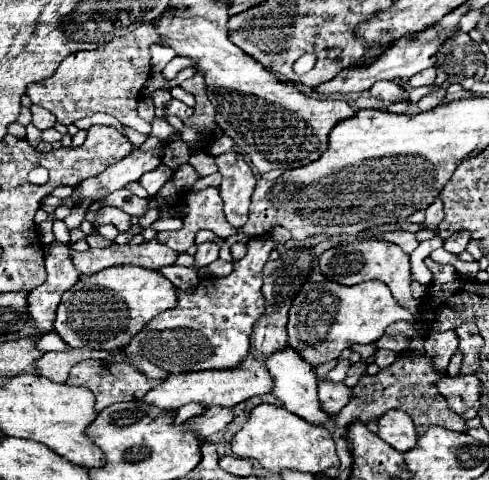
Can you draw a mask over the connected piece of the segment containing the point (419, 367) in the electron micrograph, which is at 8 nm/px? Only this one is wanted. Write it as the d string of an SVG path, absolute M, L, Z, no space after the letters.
M408 352L400 354L392 366L380 370L376 376L364 374L360 378L358 386L354 386L354 398L336 416L336 426L340 426L340 430L344 430L344 426L348 426L348 422L352 422L352 418L360 418L360 422L368 424L370 420L378 420L384 412L398 408L412 416L418 436L422 436L428 430L428 426L436 426L436 424L444 426L448 430L454 430L454 432L464 432L466 422L448 408L446 400L438 394L438 390L434 386L434 382L444 376L446 374L438 374L432 370L432 360L428 356L408 354Z

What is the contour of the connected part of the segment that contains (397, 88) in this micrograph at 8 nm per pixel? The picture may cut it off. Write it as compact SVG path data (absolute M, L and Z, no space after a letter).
M376 82L370 88L370 94L374 98L388 100L388 102L410 102L410 98L404 92L404 88L400 84L396 84L396 82Z

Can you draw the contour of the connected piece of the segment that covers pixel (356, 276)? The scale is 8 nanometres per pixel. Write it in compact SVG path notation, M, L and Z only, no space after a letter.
M364 240L364 242L342 244L332 250L326 250L318 260L318 268L330 282L338 282L344 286L354 286L354 284L368 282L368 280L380 280L380 282L388 284L392 296L396 298L396 302L400 306L408 308L416 316L416 320L420 318L420 314L418 314L420 304L410 294L410 256L396 244L382 242L382 240Z

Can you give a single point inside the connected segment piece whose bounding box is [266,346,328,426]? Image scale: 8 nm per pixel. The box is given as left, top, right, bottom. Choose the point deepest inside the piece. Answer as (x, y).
(295, 384)

